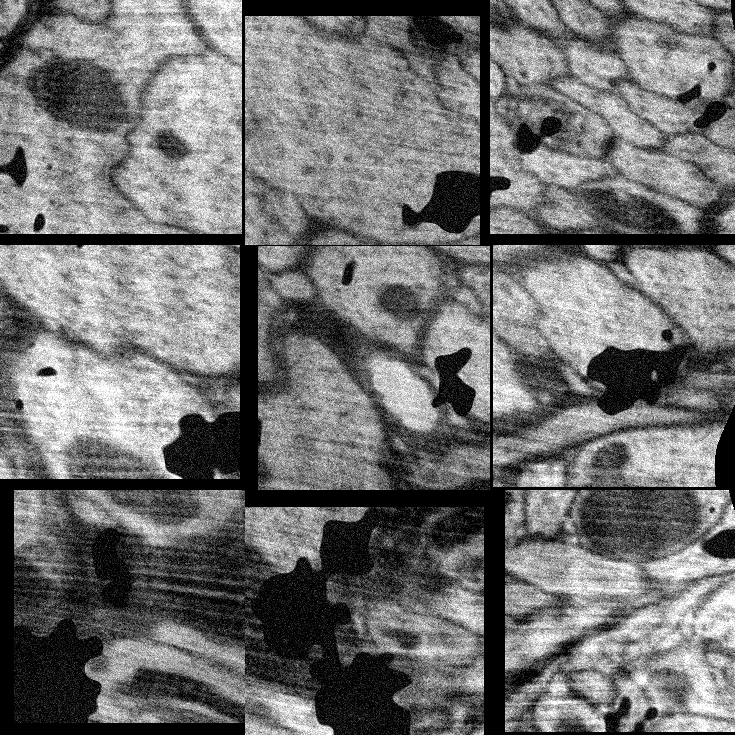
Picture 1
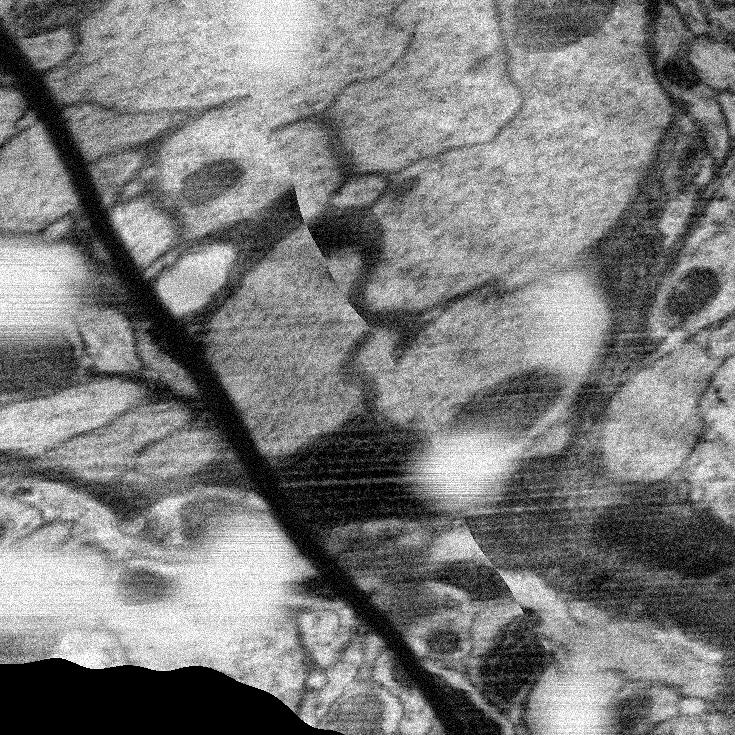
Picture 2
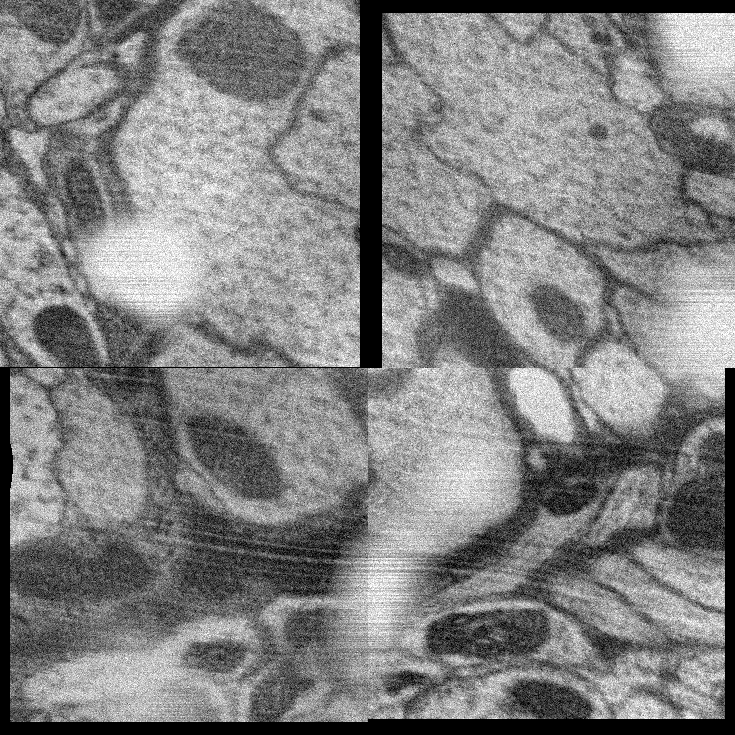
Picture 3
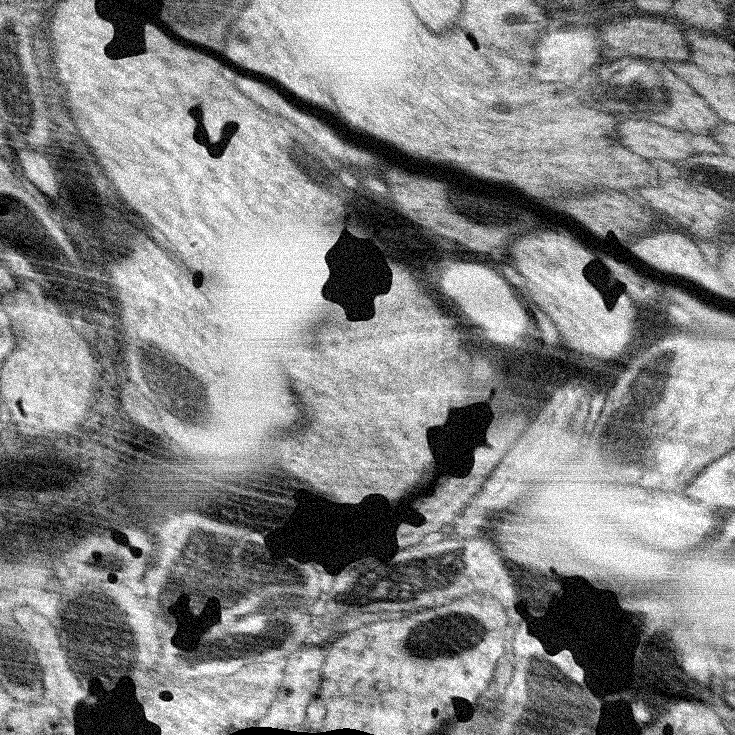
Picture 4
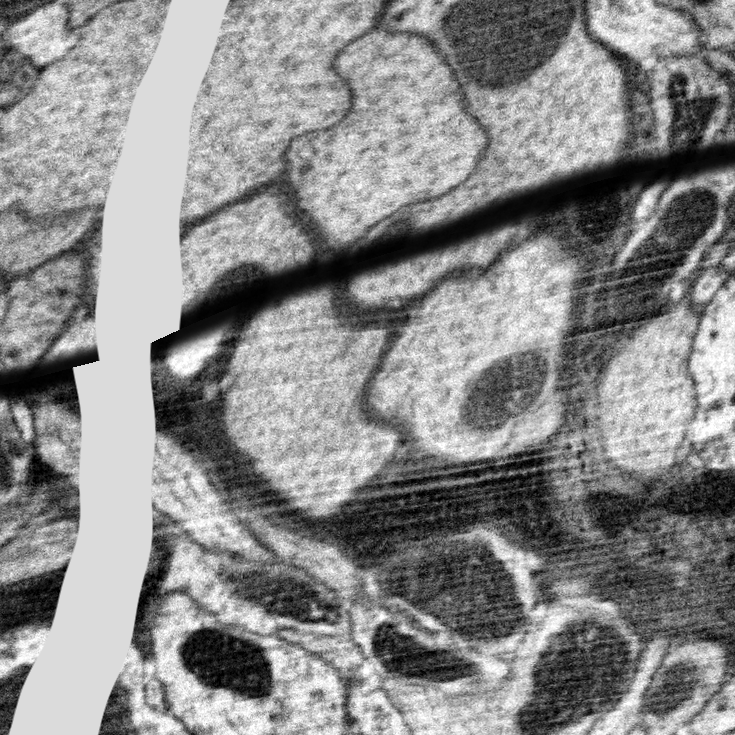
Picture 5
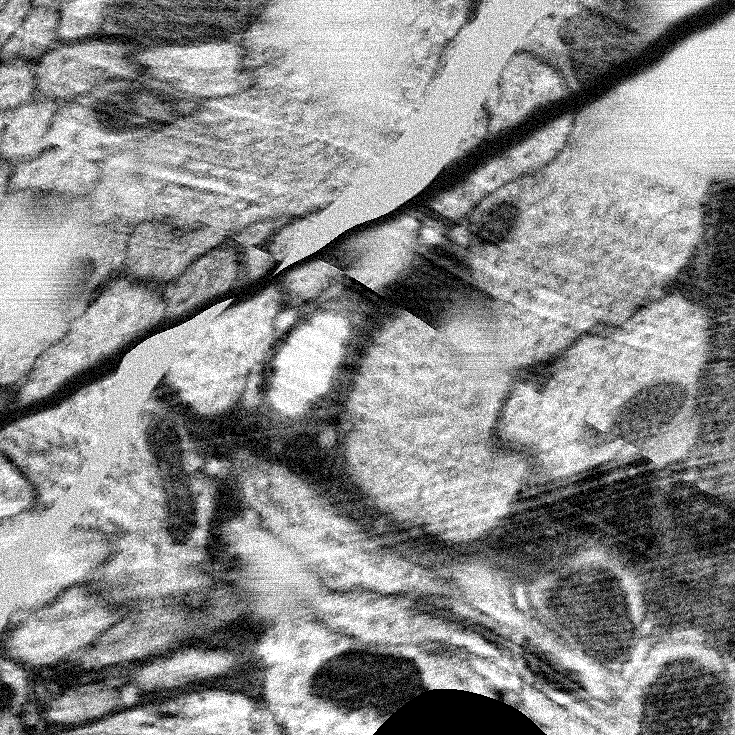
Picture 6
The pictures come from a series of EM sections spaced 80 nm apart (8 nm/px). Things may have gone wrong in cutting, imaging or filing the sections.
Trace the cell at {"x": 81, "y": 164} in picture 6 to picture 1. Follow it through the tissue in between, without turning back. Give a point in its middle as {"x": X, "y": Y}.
{"x": 557, "y": 168}

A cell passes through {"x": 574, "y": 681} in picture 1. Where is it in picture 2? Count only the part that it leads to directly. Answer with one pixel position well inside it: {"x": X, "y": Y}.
{"x": 48, "y": 536}

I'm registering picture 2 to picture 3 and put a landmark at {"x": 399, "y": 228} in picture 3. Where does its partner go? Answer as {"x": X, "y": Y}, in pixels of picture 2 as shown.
{"x": 408, "y": 160}

